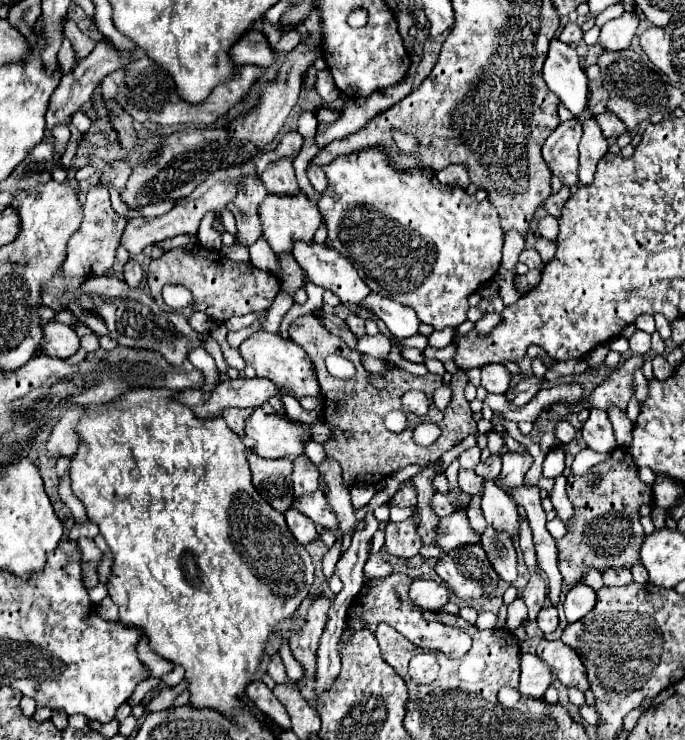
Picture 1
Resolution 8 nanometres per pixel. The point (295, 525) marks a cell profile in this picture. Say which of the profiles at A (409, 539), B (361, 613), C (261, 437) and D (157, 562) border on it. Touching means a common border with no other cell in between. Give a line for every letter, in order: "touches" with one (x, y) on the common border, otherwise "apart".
A: apart
B: apart
C: apart
D: touches (291, 532)

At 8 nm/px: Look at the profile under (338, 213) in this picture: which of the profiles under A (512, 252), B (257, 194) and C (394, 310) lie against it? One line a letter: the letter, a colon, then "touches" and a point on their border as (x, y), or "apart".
A: touches (501, 249)
B: apart
C: touches (399, 303)

